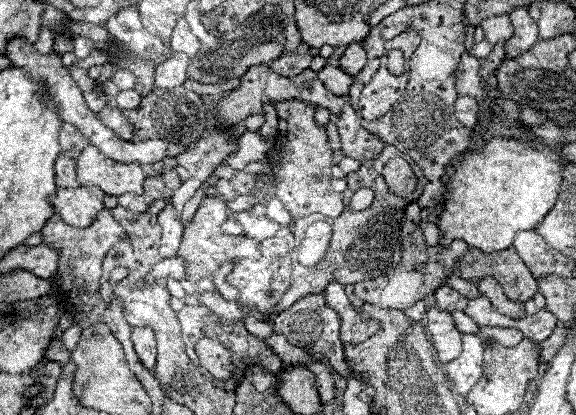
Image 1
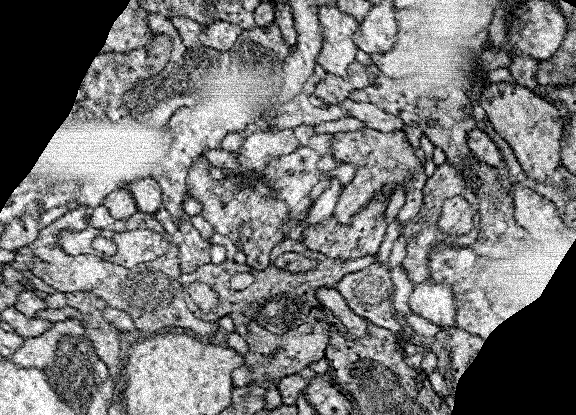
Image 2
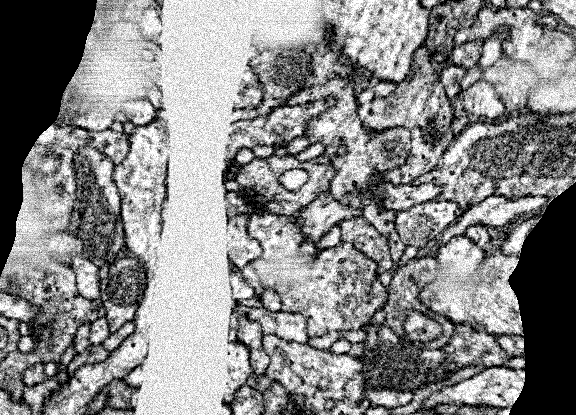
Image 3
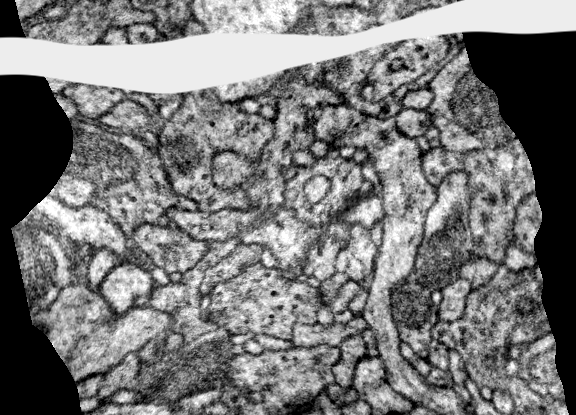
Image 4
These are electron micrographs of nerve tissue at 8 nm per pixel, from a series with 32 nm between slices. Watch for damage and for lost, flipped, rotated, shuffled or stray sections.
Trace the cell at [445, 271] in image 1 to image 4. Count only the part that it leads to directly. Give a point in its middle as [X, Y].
[205, 126]

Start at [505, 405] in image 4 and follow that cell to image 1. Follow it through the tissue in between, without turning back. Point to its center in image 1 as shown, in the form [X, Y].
[62, 45]

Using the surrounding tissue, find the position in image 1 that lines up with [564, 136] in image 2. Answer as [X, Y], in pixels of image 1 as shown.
[93, 412]

